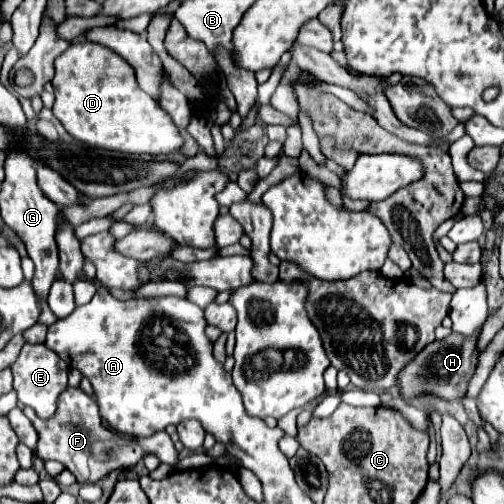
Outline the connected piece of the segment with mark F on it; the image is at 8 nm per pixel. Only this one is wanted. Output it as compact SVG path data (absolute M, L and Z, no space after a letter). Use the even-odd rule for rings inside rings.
M68 387L64 393L60 393L56 403L56 413L48 419L40 419L30 407L24 407L22 411L32 421L38 433L38 457L42 461L56 459L64 463L64 467L74 473L80 485L96 483L100 477L104 477L110 471L130 469L146 453L158 455L158 459L170 467L178 465L178 451L174 449L174 443L166 431L158 431L152 437L144 437L144 439L134 439L134 437L124 437L120 433L114 433L102 425L96 401L88 397L82 389Z

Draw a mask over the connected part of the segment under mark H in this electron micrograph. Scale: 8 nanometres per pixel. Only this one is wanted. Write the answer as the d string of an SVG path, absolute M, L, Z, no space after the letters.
M452 333L446 339L434 341L424 351L420 351L416 361L412 361L410 365L406 365L400 371L398 387L400 387L402 397L412 399L412 397L418 397L424 393L432 393L446 401L462 399L466 395L468 381L476 369L476 355L478 355L476 341L478 341L478 337L460 337L458 333Z

